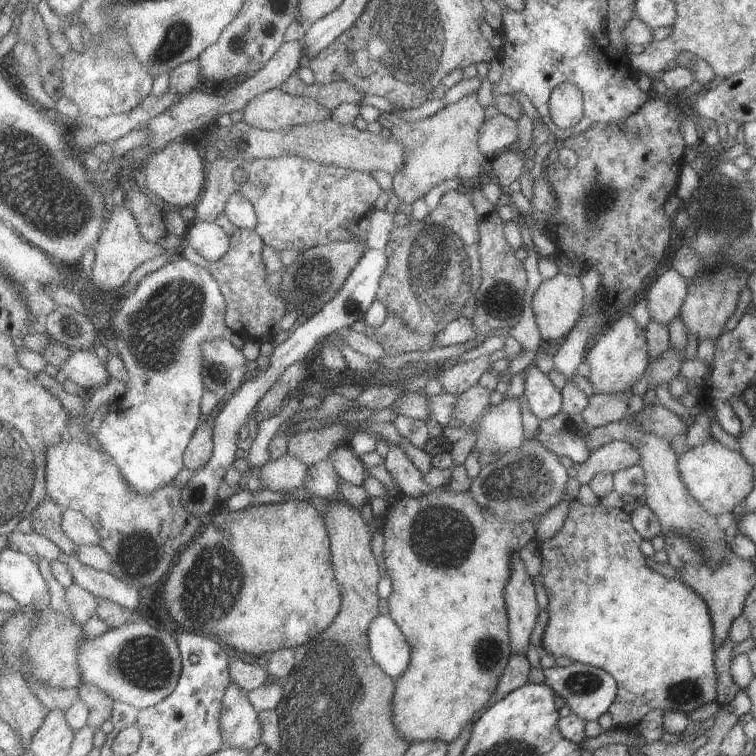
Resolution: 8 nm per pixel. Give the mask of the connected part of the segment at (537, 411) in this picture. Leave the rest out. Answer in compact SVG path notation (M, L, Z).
M535 364L525 369L523 397L529 411L539 420L546 420L562 410L560 391L551 384L547 374L541 373Z

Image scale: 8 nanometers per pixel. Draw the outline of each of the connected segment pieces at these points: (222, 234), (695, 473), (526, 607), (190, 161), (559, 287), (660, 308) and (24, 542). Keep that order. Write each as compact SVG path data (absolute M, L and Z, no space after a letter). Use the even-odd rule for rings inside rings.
M196 220L185 242L208 262L215 263L230 250L231 238L218 223Z
M706 441L683 451L677 458L677 469L687 491L713 516L733 512L742 505L755 485L752 465L739 452L729 450L717 441Z
M515 554L510 581L505 586L505 606L509 618L510 648L512 654L523 655L529 646L529 636L538 611L532 579Z
M184 139L172 141L164 150L151 155L145 162L146 182L151 194L161 199L166 205L181 209L194 206L202 200L205 191L205 160L201 150Z
M557 273L553 278L543 279L533 294L531 308L535 323L543 340L561 341L573 328L581 314L583 288L577 277Z
M672 268L659 278L653 278L645 301L651 319L656 319L663 325L678 316L681 304L686 296L687 282Z
M34 530L27 534L18 531L11 533L7 546L33 558L48 559L51 562L58 560L64 554L59 545Z

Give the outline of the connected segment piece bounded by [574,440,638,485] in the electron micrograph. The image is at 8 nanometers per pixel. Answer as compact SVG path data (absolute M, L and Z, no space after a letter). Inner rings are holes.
M613 440L599 446L581 464L576 465L575 482L580 485L588 484L589 480L598 473L610 473L624 470L638 462L638 453L628 443Z

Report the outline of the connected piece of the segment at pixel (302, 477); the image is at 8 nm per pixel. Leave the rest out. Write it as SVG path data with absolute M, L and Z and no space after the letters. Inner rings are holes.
M289 452L272 460L261 470L261 487L278 492L303 487L311 475L311 467Z

